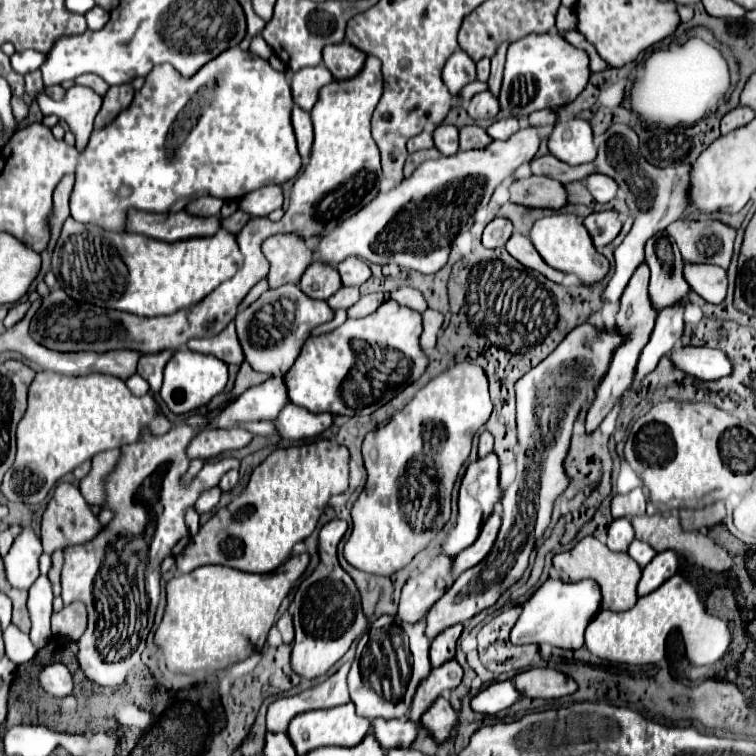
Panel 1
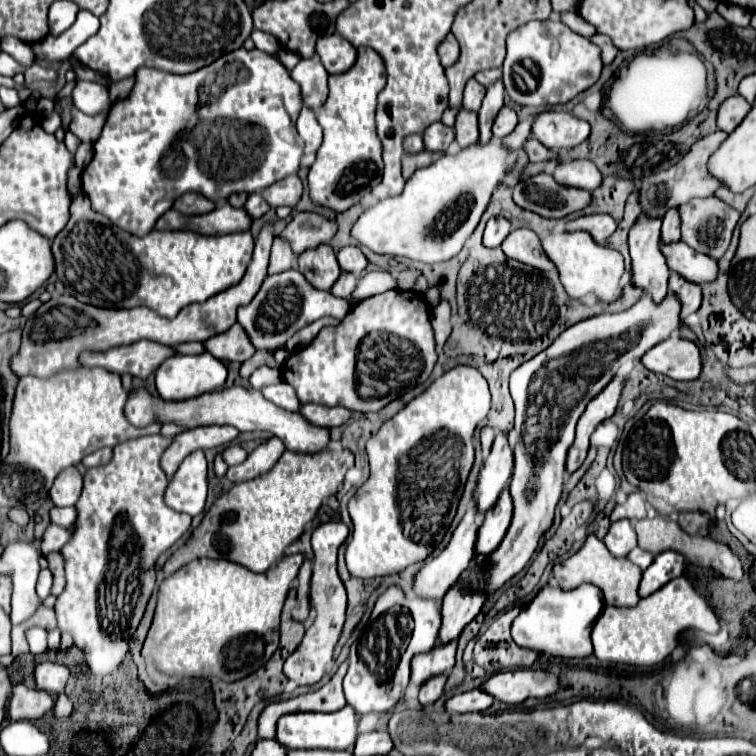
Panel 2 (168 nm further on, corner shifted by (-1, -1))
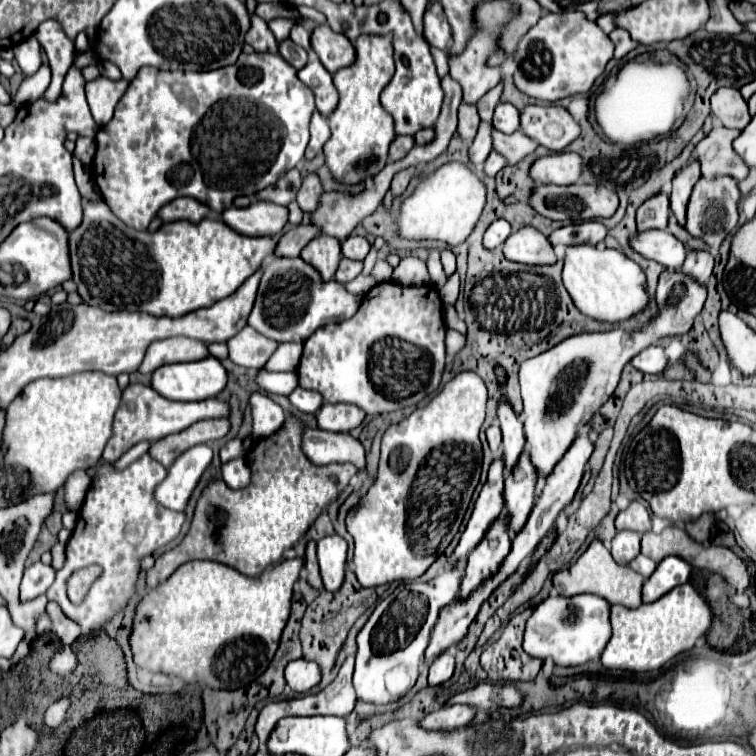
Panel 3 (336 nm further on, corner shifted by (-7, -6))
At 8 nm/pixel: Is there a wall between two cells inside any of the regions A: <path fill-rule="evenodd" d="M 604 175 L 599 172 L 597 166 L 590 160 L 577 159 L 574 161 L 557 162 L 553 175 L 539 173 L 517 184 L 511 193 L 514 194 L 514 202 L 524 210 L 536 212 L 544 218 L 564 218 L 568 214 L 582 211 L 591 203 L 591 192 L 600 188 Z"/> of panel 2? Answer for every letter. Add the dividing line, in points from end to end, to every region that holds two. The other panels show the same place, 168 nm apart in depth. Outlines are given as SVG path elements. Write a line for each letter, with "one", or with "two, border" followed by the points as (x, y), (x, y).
A: two, border (553, 175), (559, 183), (579, 187), (590, 192)

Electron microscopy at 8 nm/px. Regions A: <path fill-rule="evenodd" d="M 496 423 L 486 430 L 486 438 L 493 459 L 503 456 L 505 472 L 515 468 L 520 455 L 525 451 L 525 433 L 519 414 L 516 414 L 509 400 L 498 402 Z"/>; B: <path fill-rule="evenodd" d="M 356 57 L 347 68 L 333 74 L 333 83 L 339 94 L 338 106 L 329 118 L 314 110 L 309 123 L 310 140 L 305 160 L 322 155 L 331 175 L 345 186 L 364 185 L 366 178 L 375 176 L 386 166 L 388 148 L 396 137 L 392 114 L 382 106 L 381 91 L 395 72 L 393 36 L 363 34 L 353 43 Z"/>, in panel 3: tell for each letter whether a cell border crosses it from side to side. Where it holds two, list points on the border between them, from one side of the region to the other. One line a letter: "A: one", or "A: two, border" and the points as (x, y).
A: two, border (496, 423), (501, 430), (503, 455)
B: two, border (328, 118), (330, 133), (323, 145), (322, 154)

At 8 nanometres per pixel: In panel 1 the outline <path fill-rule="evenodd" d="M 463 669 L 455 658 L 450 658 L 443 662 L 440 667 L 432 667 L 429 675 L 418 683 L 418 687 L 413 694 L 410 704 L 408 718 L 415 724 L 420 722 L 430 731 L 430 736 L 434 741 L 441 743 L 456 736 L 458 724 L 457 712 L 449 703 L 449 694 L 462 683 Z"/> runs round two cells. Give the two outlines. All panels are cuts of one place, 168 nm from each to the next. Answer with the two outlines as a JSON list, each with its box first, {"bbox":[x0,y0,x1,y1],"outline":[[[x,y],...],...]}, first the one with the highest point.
[{"bbox":[408,658,463,724],"outline":[[[455,658],[446,660],[440,667],[432,667],[429,675],[418,683],[410,704],[408,718],[418,724],[421,715],[438,695],[449,696],[450,692],[462,683],[463,673],[461,665]]]},{"bbox":[420,695,458,743],"outline":[[[438,695],[421,715],[420,723],[430,731],[430,736],[438,743],[456,736],[458,714],[448,699],[446,695]]]}]

